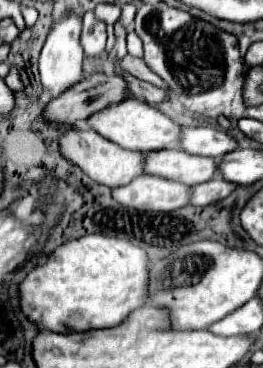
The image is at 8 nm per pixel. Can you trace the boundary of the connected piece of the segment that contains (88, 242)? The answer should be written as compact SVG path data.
M91 234L55 248L51 258L21 282L21 310L37 326L53 332L83 332L117 326L149 300L149 256L123 238Z

